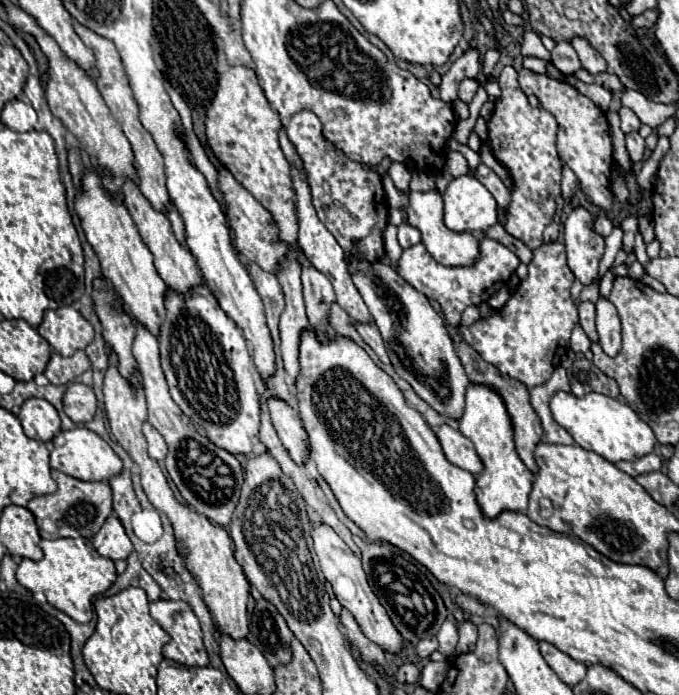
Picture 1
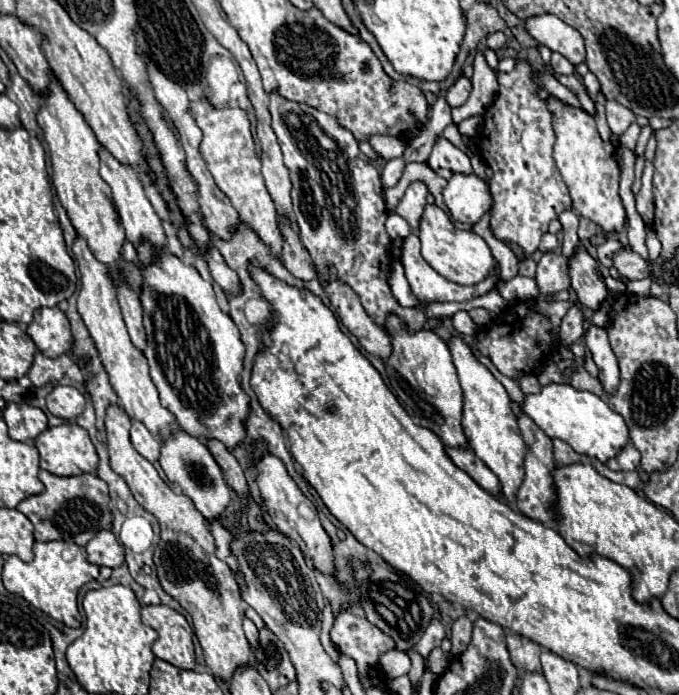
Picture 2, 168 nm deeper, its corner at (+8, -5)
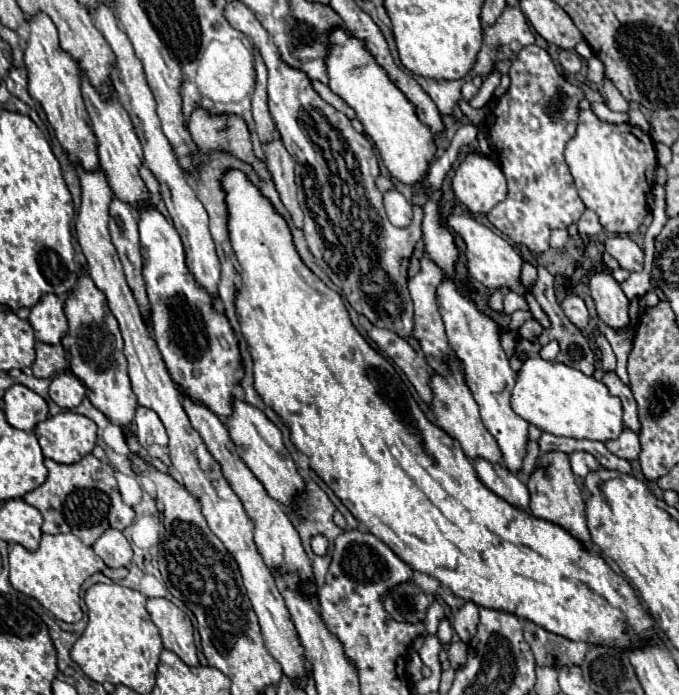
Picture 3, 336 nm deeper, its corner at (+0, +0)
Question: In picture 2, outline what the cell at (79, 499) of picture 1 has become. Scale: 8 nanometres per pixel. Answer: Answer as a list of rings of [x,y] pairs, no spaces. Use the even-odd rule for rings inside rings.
[[[41,470],[39,480],[45,484],[41,494],[25,498],[17,510],[23,512],[35,526],[35,540],[65,540],[79,546],[85,546],[99,530],[111,528],[111,510],[109,510],[109,492],[107,484],[93,474],[61,478],[51,472]]]

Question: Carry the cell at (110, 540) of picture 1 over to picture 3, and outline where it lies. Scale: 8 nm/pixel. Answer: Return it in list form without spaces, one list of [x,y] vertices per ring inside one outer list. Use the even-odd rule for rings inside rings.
[[[107,529],[93,543],[93,551],[105,561],[107,567],[113,567],[113,569],[127,567],[129,561],[131,561],[131,557],[133,557],[133,549],[131,549],[129,541],[117,529]]]

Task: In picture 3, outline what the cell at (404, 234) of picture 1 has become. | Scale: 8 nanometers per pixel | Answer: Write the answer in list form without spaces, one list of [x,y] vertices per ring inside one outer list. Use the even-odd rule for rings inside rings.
[[[395,189],[385,191],[383,205],[385,205],[389,221],[395,227],[407,227],[411,223],[411,215],[413,215],[411,213],[411,203],[399,191],[395,191]]]

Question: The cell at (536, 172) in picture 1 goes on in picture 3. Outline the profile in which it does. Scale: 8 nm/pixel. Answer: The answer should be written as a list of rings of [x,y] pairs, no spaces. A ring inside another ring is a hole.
[[[527,45],[517,53],[509,77],[509,89],[487,117],[489,137],[495,143],[509,193],[505,201],[487,213],[487,219],[513,243],[541,253],[549,249],[549,233],[553,229],[567,229],[585,211],[563,157],[567,141],[575,135],[579,103],[585,99],[585,91],[569,83],[555,69],[551,55],[537,45]]]

